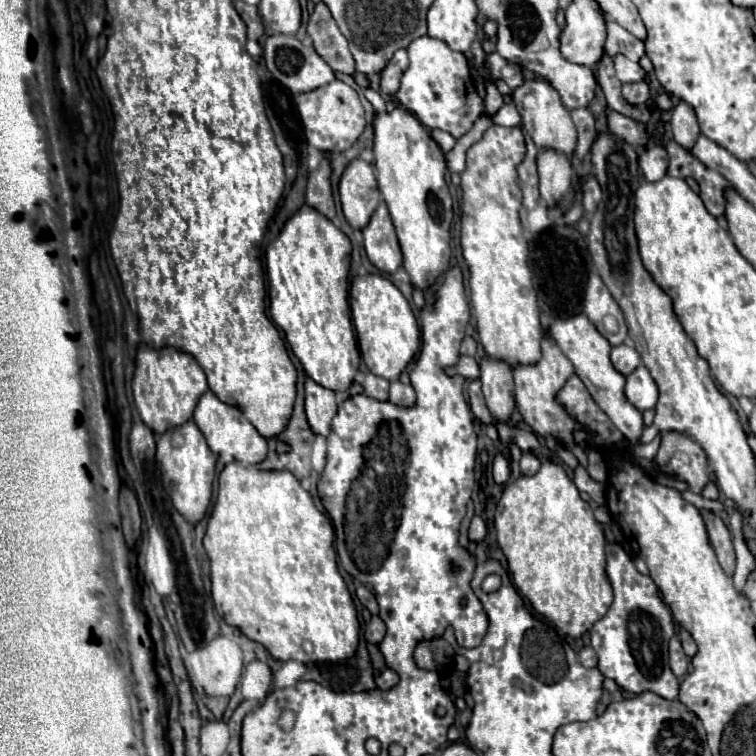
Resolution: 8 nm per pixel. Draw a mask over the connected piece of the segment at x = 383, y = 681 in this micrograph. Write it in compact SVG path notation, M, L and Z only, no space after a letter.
M388 668L388 670L384 670L384 672L376 678L376 684L378 684L380 690L390 690L392 686L398 684L398 674Z

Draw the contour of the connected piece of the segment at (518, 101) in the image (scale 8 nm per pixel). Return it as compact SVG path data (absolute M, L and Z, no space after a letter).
M542 78L524 80L524 84L512 92L512 98L514 98L516 110L522 116L522 126L532 136L536 148L540 150L552 148L552 150L564 152L568 158L574 158L574 138L576 138L574 122L570 122L568 108L562 104L560 94L548 80L542 80Z

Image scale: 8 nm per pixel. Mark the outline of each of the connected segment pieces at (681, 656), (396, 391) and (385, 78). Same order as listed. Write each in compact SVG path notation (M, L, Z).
M676 636L670 640L670 668L676 678L682 678L688 668L688 656L684 654L680 640Z
M396 380L390 384L390 402L396 406L414 406L416 392L412 386L406 386Z
M398 50L382 72L382 82L380 82L382 92L394 94L400 86L400 78L406 68L408 68L408 54L406 54L406 50Z

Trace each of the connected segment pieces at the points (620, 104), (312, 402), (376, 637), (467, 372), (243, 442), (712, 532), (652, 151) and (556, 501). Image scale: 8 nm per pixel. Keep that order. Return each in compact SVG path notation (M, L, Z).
M604 52L604 56L600 58L598 62L598 72L596 72L596 78L598 78L598 84L606 96L606 102L612 110L620 112L620 114L628 114L630 118L634 120L642 120L642 122L648 122L650 120L650 114L648 110L644 108L638 108L638 106L630 106L622 94L620 94L620 88L622 84L618 82L616 74L614 74L614 64L612 64L612 58Z
M312 378L306 380L306 416L316 434L328 436L330 422L336 416L334 392L316 384Z
M372 616L370 624L364 630L364 638L372 644L380 644L384 640L384 634L386 634L386 624L382 622L380 616Z
M462 356L460 362L458 362L458 366L456 366L456 370L458 370L458 374L462 374L468 380L474 380L474 378L480 376L478 362L472 356Z
M206 392L200 398L200 402L194 410L194 422L200 428L200 432L204 434L210 450L222 460L234 460L242 466L256 466L268 454L266 438L262 438L258 434L258 430L244 418L244 414L238 408L220 402L212 392Z
M700 510L704 524L706 524L706 532L708 532L708 540L718 556L720 566L726 570L726 574L734 574L734 566L736 566L736 558L734 558L734 548L732 548L732 538L730 532L726 528L726 524L722 522L722 518L710 510Z
M650 146L644 154L640 154L640 172L644 180L656 182L664 178L668 169L668 154L663 146Z
M546 462L534 476L520 476L506 484L502 498L496 506L496 532L498 544L508 560L512 580L518 592L532 604L532 608L556 624L564 634L580 638L596 620L600 620L612 604L612 586L606 578L604 530L596 522L592 508L582 500L578 488L560 464Z

